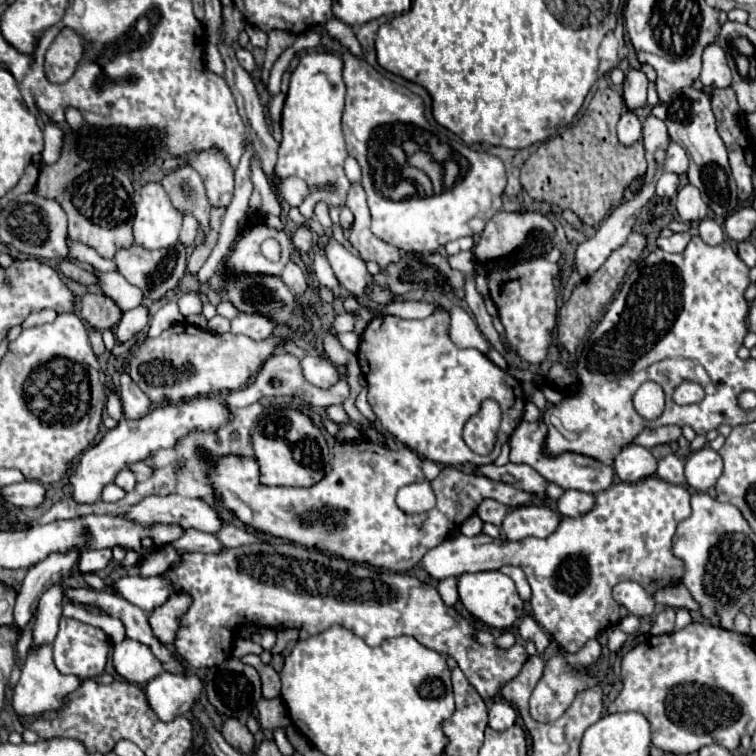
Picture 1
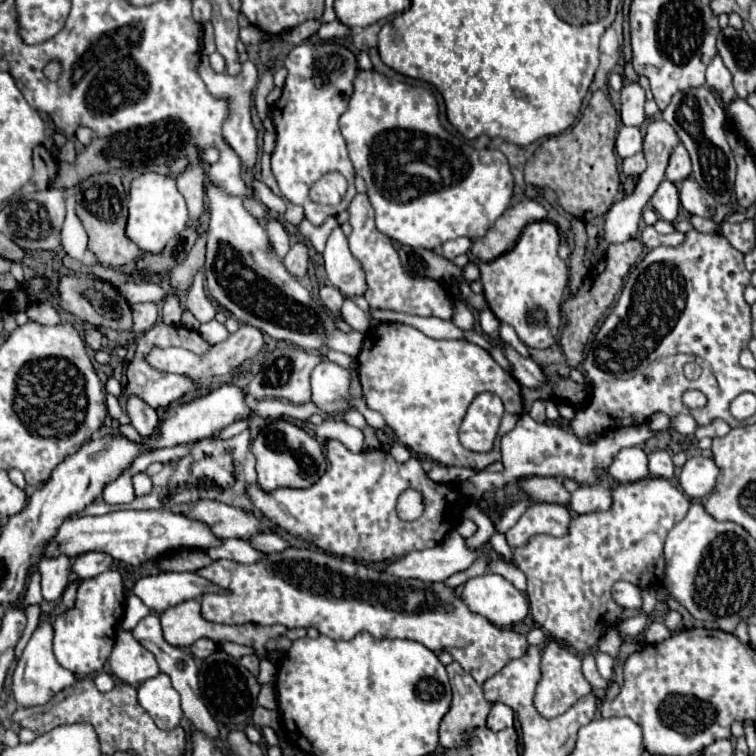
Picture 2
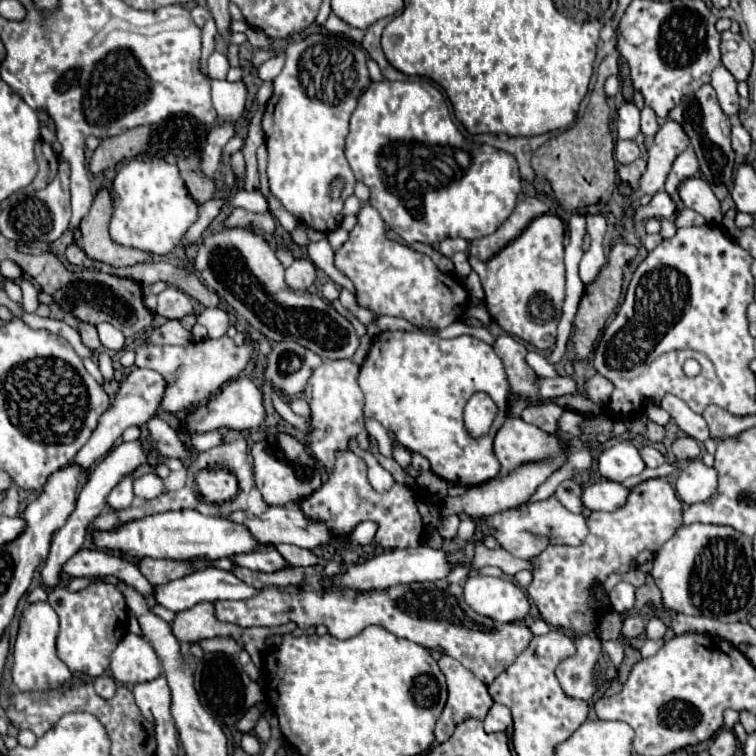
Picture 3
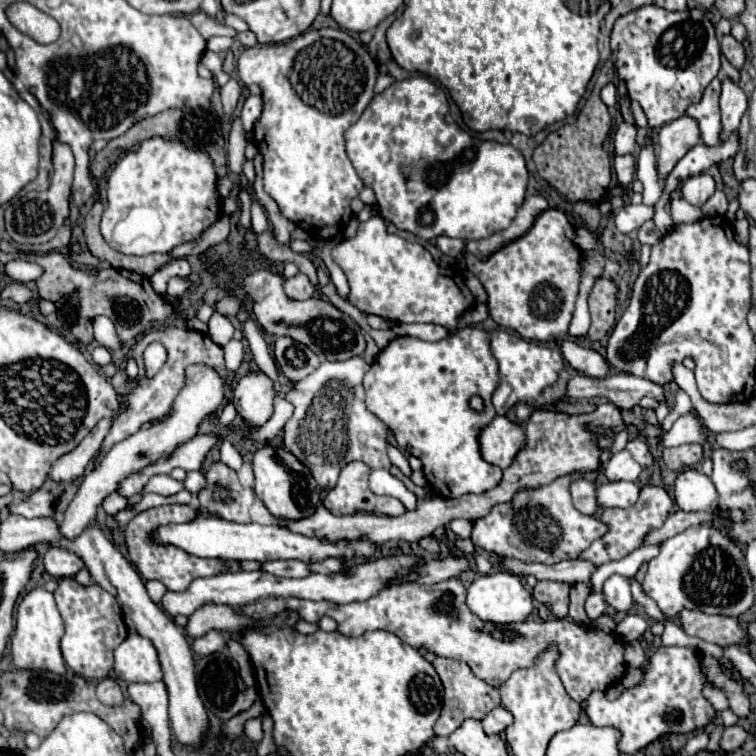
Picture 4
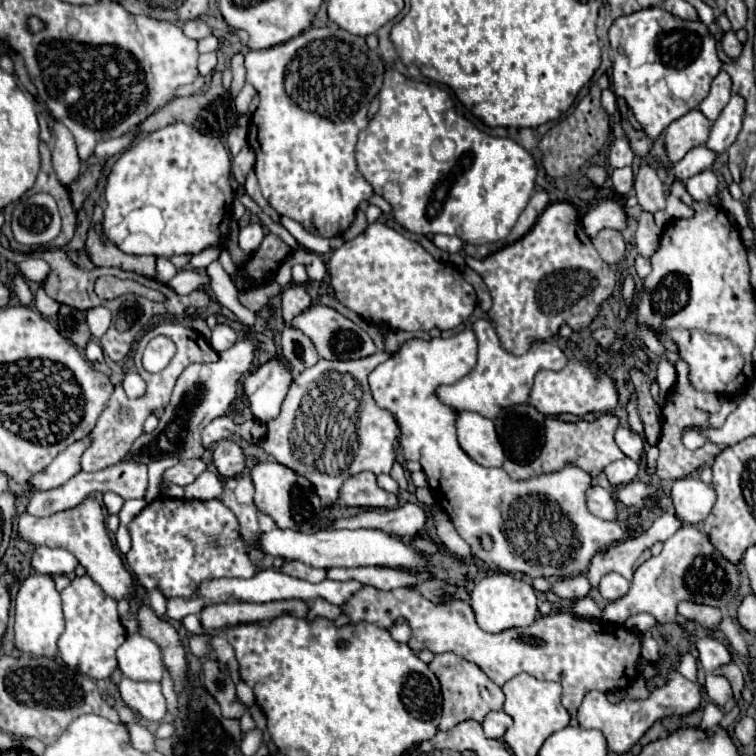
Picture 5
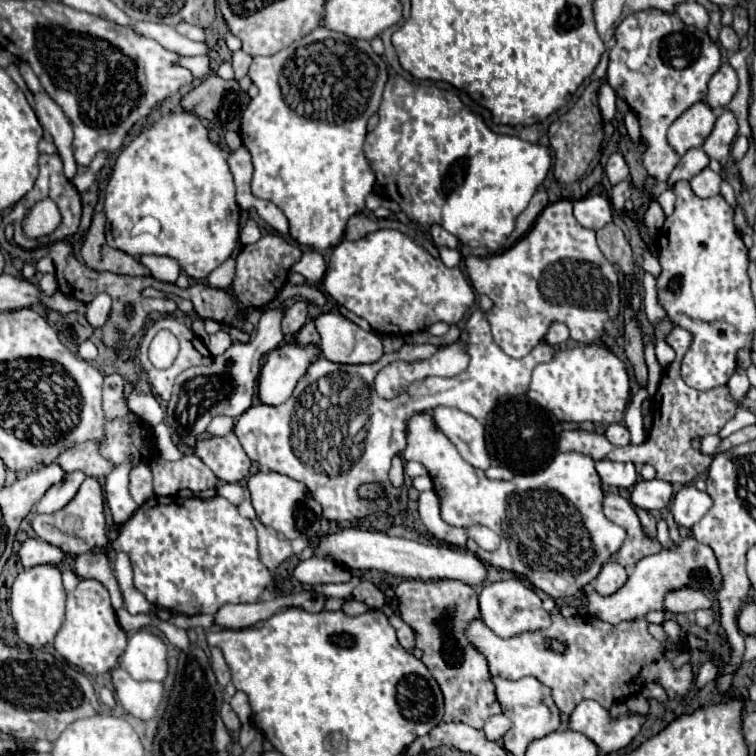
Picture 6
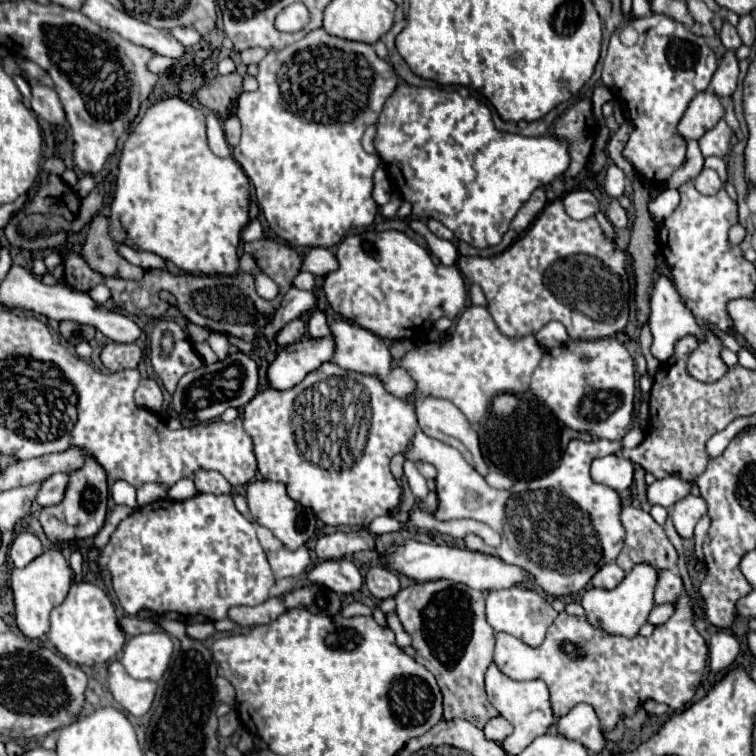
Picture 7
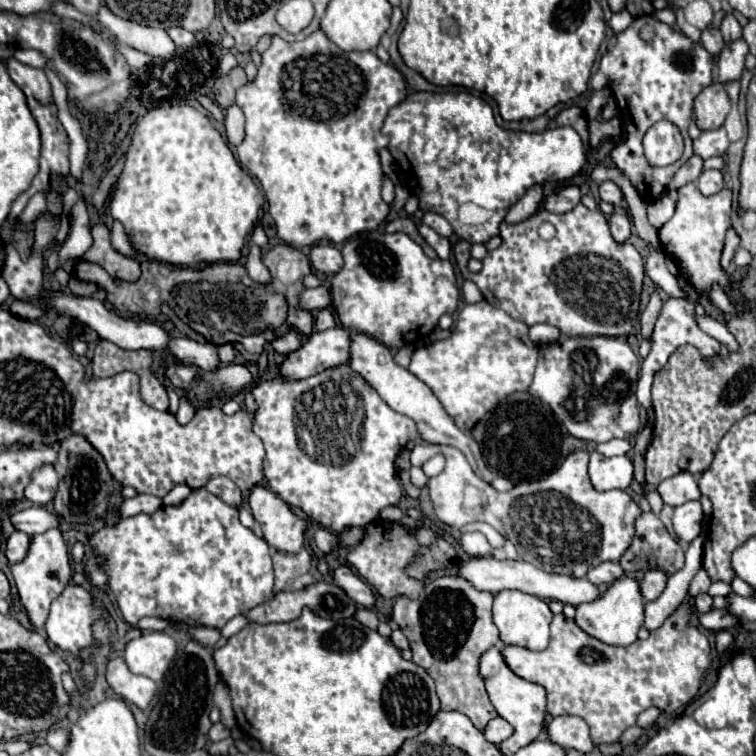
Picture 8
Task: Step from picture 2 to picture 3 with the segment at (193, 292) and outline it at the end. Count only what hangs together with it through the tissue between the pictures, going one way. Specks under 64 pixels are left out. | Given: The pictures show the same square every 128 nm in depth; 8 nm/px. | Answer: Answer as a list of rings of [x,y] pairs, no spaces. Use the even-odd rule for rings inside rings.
[[[204,308],[198,314],[198,324],[208,328],[210,338],[220,338],[228,330],[228,314],[222,308]]]

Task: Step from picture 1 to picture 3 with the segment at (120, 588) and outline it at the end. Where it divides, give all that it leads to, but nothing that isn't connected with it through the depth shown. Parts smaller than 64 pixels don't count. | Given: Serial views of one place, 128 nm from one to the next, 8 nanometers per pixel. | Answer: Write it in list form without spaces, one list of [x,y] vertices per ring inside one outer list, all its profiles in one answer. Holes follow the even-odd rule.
[[[204,568],[204,570],[196,570],[192,574],[186,574],[178,580],[154,586],[154,598],[160,606],[172,610],[172,612],[182,612],[186,608],[192,608],[198,602],[216,602],[216,600],[246,600],[252,598],[252,594],[256,594],[256,590],[252,590],[252,586],[246,586],[244,582],[240,582],[234,574],[226,572],[226,570],[218,570],[218,568]]]

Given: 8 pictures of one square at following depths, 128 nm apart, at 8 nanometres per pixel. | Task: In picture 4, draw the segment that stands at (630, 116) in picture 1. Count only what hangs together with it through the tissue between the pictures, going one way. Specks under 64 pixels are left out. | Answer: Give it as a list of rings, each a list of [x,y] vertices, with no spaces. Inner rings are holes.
[[[622,154],[614,158],[614,170],[616,176],[620,180],[620,184],[628,186],[634,180],[634,172],[636,172],[636,160],[632,154]]]

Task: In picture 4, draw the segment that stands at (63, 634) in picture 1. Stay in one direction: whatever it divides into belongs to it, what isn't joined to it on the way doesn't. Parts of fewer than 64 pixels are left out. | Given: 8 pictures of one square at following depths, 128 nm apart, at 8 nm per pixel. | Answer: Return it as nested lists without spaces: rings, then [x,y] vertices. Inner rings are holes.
[[[62,578],[58,582],[58,588],[54,590],[54,598],[66,626],[66,632],[60,642],[64,662],[68,664],[68,668],[72,668],[76,674],[84,678],[90,680],[106,678],[114,664],[112,654],[116,646],[124,642],[124,638],[128,636],[128,628],[124,624],[118,600],[98,584],[80,586],[74,578]]]

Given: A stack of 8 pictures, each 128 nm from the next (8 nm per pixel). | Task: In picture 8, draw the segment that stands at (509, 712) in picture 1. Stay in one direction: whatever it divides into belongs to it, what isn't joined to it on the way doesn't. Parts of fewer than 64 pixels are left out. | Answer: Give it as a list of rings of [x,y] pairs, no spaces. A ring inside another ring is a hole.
[[[494,718],[494,720],[490,720],[488,722],[488,726],[486,726],[486,730],[484,730],[484,736],[486,736],[486,740],[488,742],[492,742],[492,744],[502,744],[508,736],[512,734],[512,726],[504,720],[504,718]]]

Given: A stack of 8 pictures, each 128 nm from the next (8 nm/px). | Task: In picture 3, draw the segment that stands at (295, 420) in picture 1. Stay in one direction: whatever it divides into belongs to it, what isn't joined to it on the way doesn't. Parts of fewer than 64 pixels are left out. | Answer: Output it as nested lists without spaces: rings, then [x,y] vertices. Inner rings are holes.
[[[286,432],[268,434],[264,440],[256,442],[252,446],[252,458],[254,458],[256,488],[260,490],[266,504],[270,506],[284,506],[284,504],[296,502],[312,494],[322,484],[320,466],[314,460],[314,456],[308,452],[308,448],[300,440],[296,440],[294,436]]]

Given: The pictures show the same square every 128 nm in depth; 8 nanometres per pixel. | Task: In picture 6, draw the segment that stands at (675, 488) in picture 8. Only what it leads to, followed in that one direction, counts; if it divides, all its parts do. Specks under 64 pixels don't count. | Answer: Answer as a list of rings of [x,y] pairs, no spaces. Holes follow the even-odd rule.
[[[642,480],[638,484],[634,484],[632,492],[630,492],[630,502],[638,508],[644,508],[648,512],[652,510],[662,510],[668,506],[670,498],[672,498],[672,484],[664,482],[664,480]]]

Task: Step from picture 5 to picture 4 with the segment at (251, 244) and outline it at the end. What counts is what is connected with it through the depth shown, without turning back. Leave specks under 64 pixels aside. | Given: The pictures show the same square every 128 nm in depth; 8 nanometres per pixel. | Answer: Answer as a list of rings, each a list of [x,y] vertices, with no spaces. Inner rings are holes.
[[[252,200],[252,232],[264,232],[268,228],[268,218],[266,212],[262,208],[262,204],[258,200]]]

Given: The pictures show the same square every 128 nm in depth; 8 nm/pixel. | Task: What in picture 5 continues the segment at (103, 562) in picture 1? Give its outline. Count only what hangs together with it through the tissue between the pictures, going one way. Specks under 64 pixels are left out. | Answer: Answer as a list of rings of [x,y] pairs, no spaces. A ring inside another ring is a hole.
[[[38,546],[32,556],[32,566],[40,574],[48,576],[70,576],[74,568],[78,566],[78,560],[72,552],[62,550],[62,548],[48,548],[48,546]],[[152,588],[152,590],[148,592],[148,600],[150,600],[152,610],[154,610],[158,616],[164,616],[164,614],[166,614],[166,598],[164,598],[164,594],[160,592],[160,588]]]

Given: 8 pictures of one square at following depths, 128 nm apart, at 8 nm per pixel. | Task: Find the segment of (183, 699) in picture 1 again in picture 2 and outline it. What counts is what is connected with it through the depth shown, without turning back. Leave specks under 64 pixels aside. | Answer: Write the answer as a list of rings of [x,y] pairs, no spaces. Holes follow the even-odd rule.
[[[158,674],[138,686],[140,706],[156,720],[156,726],[162,730],[172,730],[182,720],[180,694],[172,688],[166,674]]]

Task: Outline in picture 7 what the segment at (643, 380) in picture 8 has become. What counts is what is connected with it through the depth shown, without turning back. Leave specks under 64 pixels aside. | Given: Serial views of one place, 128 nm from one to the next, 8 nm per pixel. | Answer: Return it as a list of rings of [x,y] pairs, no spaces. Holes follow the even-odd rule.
[[[658,274],[652,286],[648,324],[654,336],[652,354],[660,362],[666,362],[672,356],[678,338],[686,334],[696,334],[698,338],[702,338],[692,312],[684,306],[684,302],[680,302],[676,288],[664,274]]]

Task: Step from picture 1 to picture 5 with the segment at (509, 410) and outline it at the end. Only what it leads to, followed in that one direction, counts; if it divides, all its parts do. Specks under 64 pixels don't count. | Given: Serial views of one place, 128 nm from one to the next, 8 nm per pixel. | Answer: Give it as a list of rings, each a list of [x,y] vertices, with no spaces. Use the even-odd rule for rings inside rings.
[[[470,328],[464,330],[464,332],[460,332],[460,334],[456,334],[456,336],[452,336],[452,338],[432,338],[432,340],[418,340],[418,338],[414,338],[414,340],[404,342],[404,344],[400,346],[398,352],[394,352],[386,362],[382,362],[378,368],[374,368],[372,374],[368,376],[368,384],[370,384],[374,402],[376,402],[380,408],[388,410],[388,412],[394,416],[394,420],[398,422],[398,428],[400,428],[400,446],[402,446],[402,440],[404,440],[404,458],[416,458],[416,460],[422,464],[422,468],[424,468],[424,472],[426,472],[426,478],[428,478],[430,490],[432,490],[432,484],[438,484],[438,490],[440,490],[440,494],[442,494],[442,500],[440,500],[438,504],[440,504],[442,510],[448,514],[448,518],[450,518],[452,524],[456,526],[458,534],[472,546],[472,552],[474,552],[476,558],[480,558],[480,560],[484,560],[484,562],[488,562],[488,564],[496,564],[502,572],[522,572],[522,574],[528,574],[530,578],[534,578],[534,576],[548,576],[548,574],[578,576],[578,574],[582,574],[582,572],[588,568],[588,558],[592,558],[592,554],[596,554],[600,548],[606,548],[606,546],[610,546],[610,544],[622,540],[624,530],[622,530],[616,522],[608,522],[608,520],[596,518],[596,516],[592,516],[592,514],[588,512],[586,502],[584,502],[584,492],[586,492],[586,488],[590,486],[590,480],[592,480],[588,472],[584,472],[584,470],[580,470],[580,468],[576,468],[576,466],[566,466],[564,470],[558,470],[558,472],[552,472],[552,474],[542,474],[542,476],[536,476],[536,478],[530,478],[530,480],[520,480],[520,482],[516,482],[516,480],[512,480],[502,468],[486,468],[486,466],[476,464],[476,462],[460,448],[460,444],[458,444],[458,440],[456,440],[456,418],[458,418],[458,410],[454,410],[452,406],[444,404],[444,402],[436,396],[436,388],[438,388],[438,386],[444,386],[444,384],[446,384],[446,386],[456,384],[458,380],[462,380],[464,376],[468,376],[468,374],[474,370],[474,366],[476,366],[476,358],[478,358],[478,342],[476,342],[476,336],[474,336],[474,332],[472,332]],[[484,534],[488,534],[488,536],[492,538],[492,548],[490,548],[490,550],[484,550],[484,548],[480,546],[480,536],[484,536]]]

